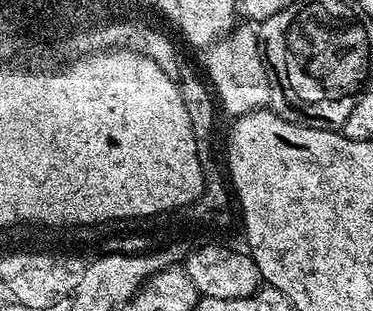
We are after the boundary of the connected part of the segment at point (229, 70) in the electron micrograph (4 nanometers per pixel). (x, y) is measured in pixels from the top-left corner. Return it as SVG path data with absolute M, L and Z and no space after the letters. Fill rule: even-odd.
M233 28L223 38L213 42L203 51L204 70L207 81L218 99L219 105L231 116L249 114L263 110L272 101L270 76L266 76L266 64L260 48L260 40L255 29L240 30ZM224 105L224 108L223 108Z

